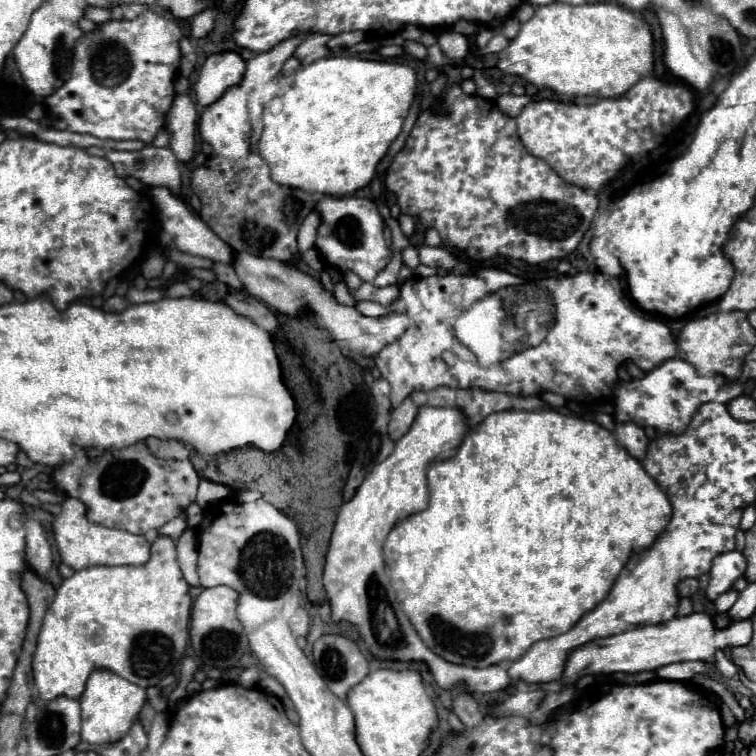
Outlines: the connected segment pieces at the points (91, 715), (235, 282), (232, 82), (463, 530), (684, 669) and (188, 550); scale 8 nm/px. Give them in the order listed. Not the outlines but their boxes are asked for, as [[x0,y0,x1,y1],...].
[[79,670,147,746],[213,262,243,290],[193,50,247,106],[383,407,673,668],[657,662,705,682],[177,528,199,586]]

